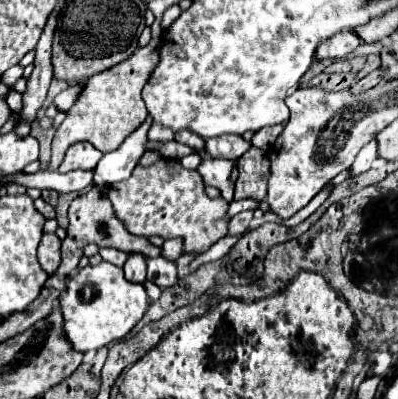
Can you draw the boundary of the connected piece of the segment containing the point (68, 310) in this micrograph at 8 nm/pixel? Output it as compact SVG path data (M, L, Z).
M101 261L99 265L87 265L71 275L59 305L63 313L63 335L75 351L85 353L123 339L141 321L149 299L143 285L129 283L123 277L123 269Z

